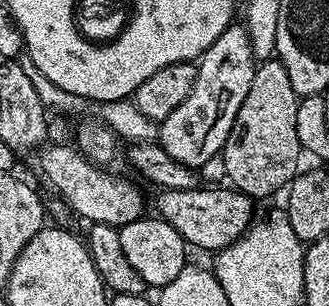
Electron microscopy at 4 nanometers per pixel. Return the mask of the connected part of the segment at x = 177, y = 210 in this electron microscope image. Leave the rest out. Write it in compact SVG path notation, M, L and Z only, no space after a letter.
M232 187L226 189L166 189L157 201L156 212L178 229L190 246L220 251L226 249L232 241L237 241L254 224L254 198Z

